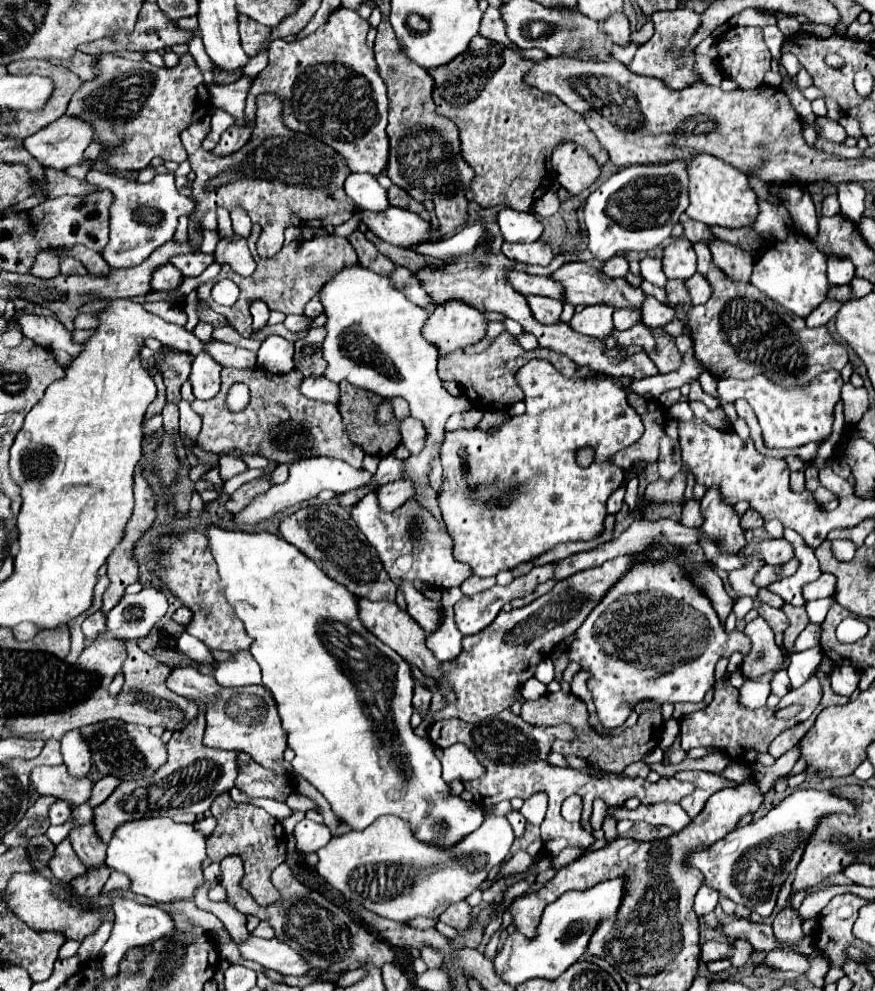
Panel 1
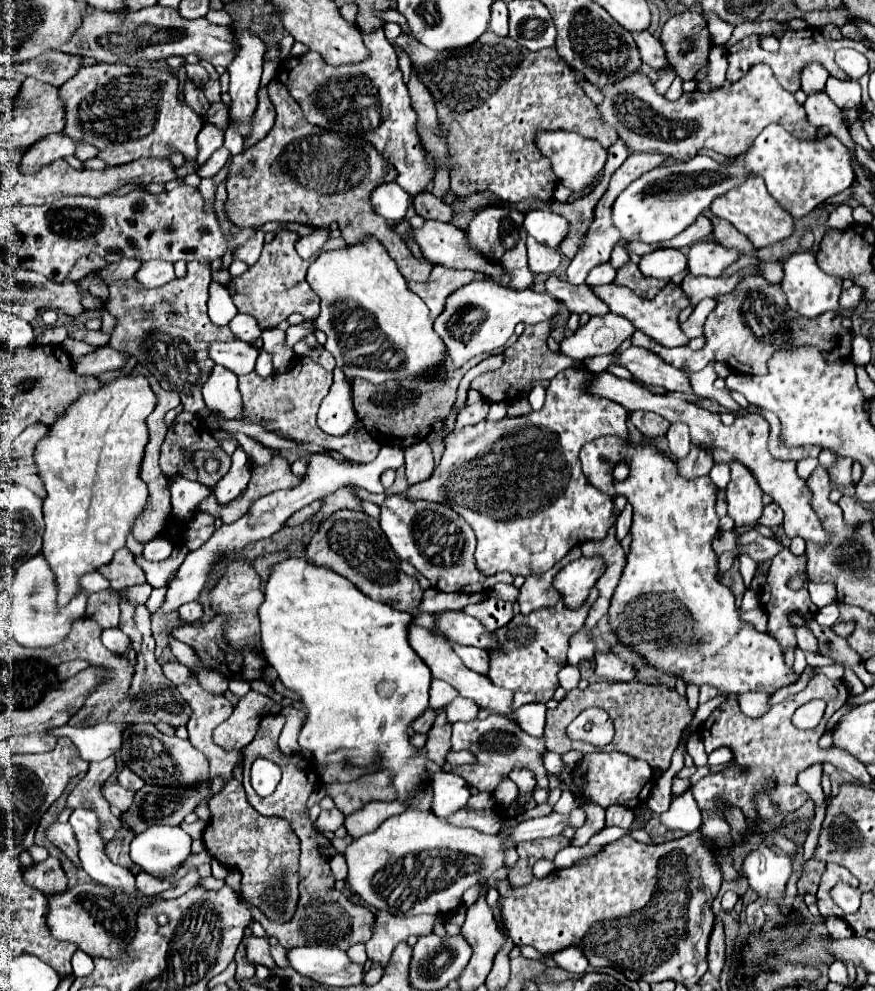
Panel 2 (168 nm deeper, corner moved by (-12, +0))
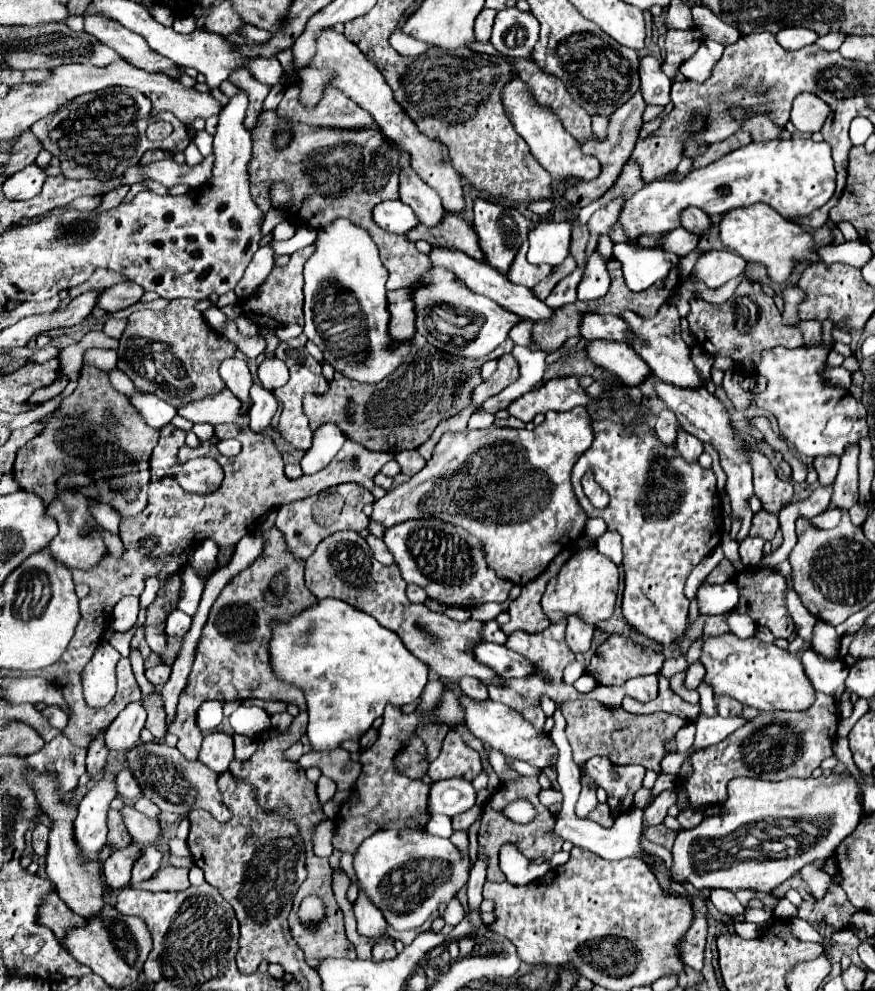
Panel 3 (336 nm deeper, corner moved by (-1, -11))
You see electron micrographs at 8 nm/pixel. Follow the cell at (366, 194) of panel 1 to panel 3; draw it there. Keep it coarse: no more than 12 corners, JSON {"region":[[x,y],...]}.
{"region":[[400,200],[380,202],[374,220],[384,230],[406,234],[420,224]]}

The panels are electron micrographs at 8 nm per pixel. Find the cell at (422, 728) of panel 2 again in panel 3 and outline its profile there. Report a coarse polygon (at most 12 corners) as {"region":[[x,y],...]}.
{"region":[[412,738],[396,756],[398,772],[424,778],[428,770],[426,746]]}

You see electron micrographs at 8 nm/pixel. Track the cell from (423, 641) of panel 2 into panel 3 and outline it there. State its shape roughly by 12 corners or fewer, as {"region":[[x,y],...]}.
{"region":[[460,692],[466,726],[508,758],[552,768],[558,748],[516,710]]}

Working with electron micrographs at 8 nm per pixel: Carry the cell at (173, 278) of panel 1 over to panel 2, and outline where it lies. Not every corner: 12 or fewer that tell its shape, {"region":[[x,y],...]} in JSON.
{"region":[[145,261],[135,279],[143,287],[161,287],[175,279],[171,263]]}

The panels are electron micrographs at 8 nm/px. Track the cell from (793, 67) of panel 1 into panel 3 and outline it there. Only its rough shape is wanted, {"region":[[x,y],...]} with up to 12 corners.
{"region":[[799,94],[790,120],[796,130],[821,130],[830,108],[814,94]]}

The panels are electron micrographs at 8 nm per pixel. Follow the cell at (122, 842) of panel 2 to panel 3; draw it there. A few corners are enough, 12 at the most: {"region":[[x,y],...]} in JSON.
{"region":[[120,810],[108,812],[108,842],[114,850],[130,844]]}

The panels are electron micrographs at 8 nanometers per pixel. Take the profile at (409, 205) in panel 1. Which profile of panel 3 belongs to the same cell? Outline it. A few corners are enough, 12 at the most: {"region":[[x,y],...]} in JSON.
{"region":[[446,214],[436,228],[416,226],[414,242],[484,260],[472,222]]}

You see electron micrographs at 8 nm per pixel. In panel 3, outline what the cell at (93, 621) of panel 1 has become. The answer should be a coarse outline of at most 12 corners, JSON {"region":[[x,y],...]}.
{"region":[[102,642],[82,670],[84,698],[102,708],[116,694],[120,652]]}

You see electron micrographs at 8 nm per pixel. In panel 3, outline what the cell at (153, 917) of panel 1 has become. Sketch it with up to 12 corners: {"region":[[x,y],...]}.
{"region":[[104,774],[78,804],[74,820],[82,856],[100,860],[106,814],[118,796]]}

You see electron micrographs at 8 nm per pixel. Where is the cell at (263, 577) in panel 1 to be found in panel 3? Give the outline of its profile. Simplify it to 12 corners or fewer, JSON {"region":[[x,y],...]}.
{"region":[[336,598],[274,624],[312,750],[360,740],[428,666]]}

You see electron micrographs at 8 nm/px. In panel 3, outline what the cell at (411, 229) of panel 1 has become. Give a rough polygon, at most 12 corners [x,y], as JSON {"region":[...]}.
{"region":[[434,248],[430,260],[472,292],[532,322],[554,310],[530,288],[512,284],[488,262]]}

